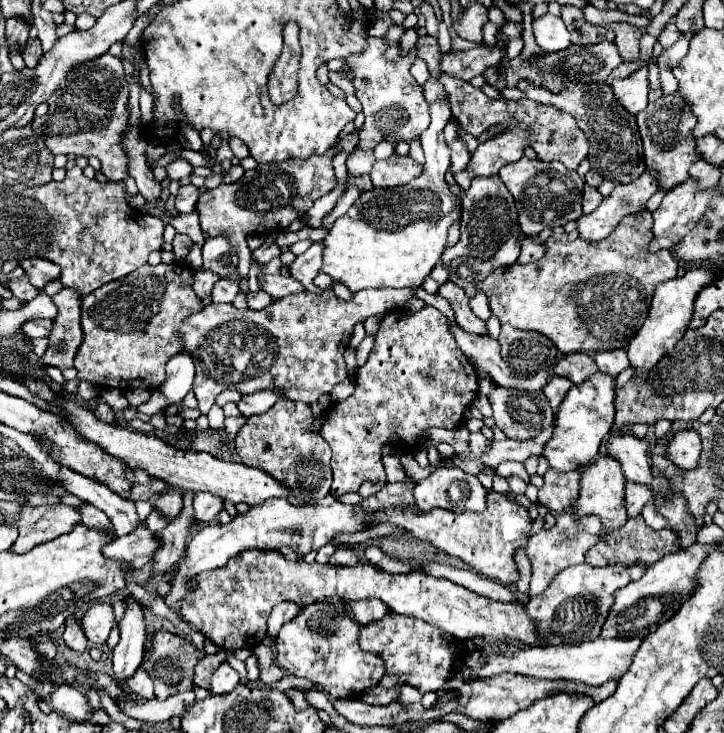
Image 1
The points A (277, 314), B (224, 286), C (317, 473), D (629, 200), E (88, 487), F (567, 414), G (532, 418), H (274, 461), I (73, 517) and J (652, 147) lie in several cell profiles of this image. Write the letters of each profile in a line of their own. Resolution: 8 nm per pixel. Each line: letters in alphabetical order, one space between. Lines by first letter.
A
B
C H
D
E
F
G
I
J

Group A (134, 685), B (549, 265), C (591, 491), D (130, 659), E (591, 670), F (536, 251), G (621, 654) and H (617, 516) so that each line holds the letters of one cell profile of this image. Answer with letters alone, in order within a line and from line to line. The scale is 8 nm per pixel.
A
B
C H
D
E G
F

